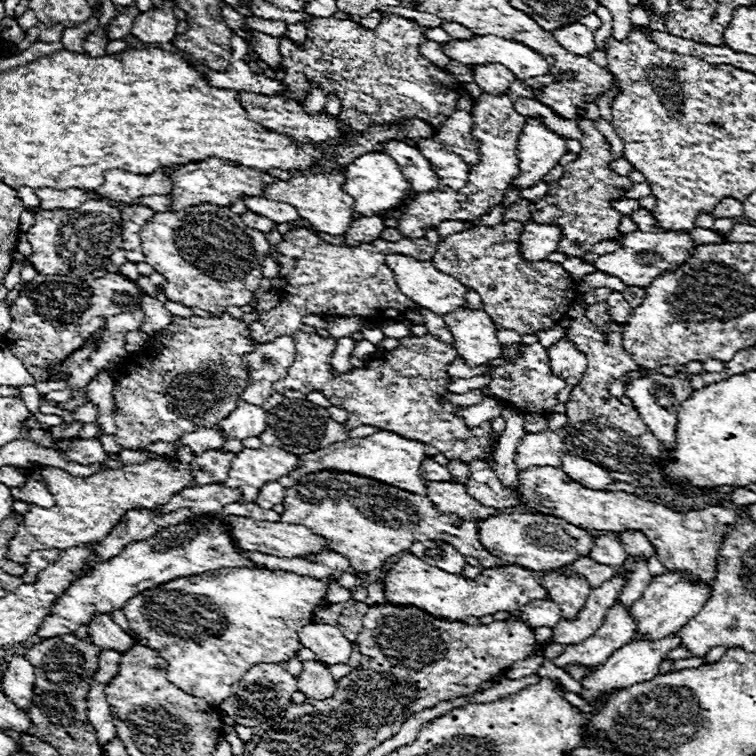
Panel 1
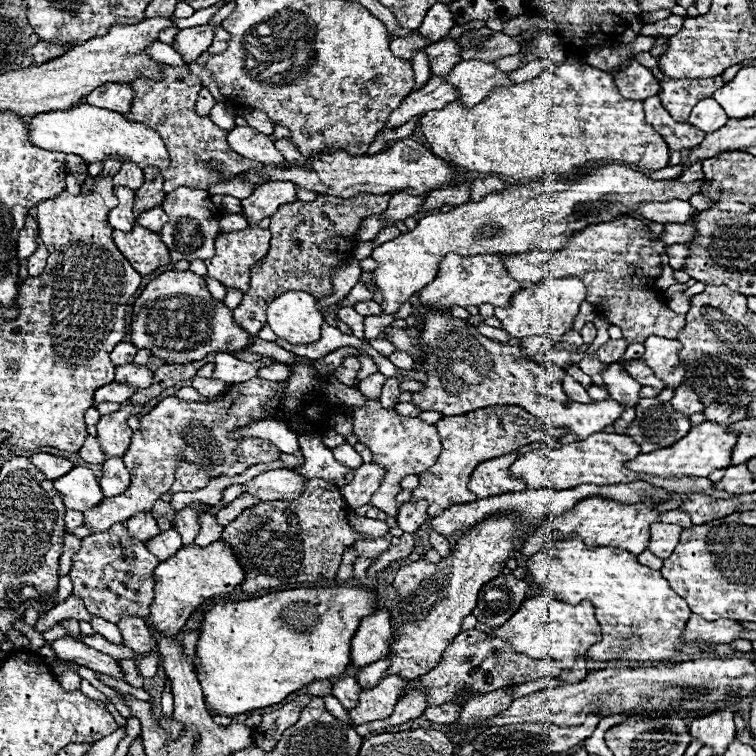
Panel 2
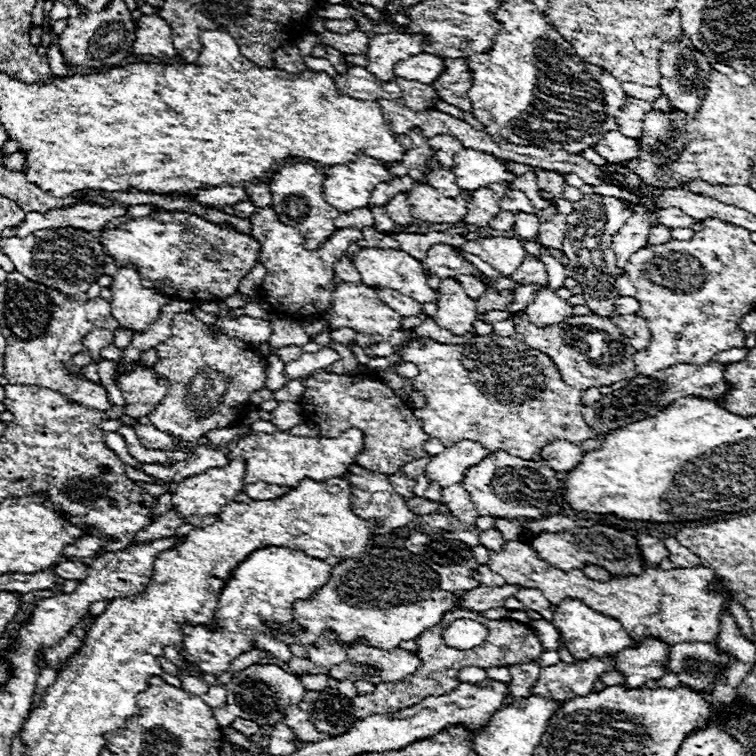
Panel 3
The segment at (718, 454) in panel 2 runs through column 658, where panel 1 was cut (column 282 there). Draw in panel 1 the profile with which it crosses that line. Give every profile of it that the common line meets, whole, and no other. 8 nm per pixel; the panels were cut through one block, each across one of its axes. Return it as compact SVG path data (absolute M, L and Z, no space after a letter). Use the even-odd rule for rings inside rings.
M264 446L258 450L244 448L232 460L232 468L224 486L244 490L242 502L254 502L262 484L290 474L298 464L298 456L278 446Z

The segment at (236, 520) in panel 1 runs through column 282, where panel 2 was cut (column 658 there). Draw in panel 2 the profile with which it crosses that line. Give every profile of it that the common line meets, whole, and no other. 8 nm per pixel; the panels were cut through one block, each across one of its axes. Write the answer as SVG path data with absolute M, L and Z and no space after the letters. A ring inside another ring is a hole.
M656 522L650 526L650 552L656 554L658 558L666 560L674 552L674 546L678 544L678 538L682 534L682 526L678 524L666 524L666 522Z

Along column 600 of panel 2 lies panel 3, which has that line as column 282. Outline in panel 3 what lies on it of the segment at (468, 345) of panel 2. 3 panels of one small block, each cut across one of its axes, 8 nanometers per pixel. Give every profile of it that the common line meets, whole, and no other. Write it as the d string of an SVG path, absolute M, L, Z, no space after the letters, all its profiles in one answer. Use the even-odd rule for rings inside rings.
M278 402L278 406L272 410L272 418L270 422L278 428L278 430L290 430L292 426L302 422L302 408L296 402Z

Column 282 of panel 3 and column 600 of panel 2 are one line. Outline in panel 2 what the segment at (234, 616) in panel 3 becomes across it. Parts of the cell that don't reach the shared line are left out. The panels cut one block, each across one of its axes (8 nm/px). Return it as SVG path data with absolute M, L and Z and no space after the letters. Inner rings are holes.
M568 536L564 540L554 540L548 542L542 550L538 550L534 556L528 558L528 574L532 576L532 580L544 588L546 592L552 592L558 600L566 602L566 604L580 604L582 600L590 600L596 606L596 618L602 626L602 642L590 646L590 650L586 652L588 658L592 660L634 660L634 662L668 662L672 658L676 658L680 652L678 648L682 644L694 644L700 646L704 652L703 657L716 658L714 652L710 652L712 644L704 644L704 642L686 642L682 640L682 630L690 618L690 608L686 604L684 598L680 598L670 584L666 582L666 578L662 578L662 574L658 570L650 570L648 566L642 566L636 562L636 556L620 550L620 548L610 548L610 546L602 546L602 548L592 548L592 546L584 546L582 538L578 536Z

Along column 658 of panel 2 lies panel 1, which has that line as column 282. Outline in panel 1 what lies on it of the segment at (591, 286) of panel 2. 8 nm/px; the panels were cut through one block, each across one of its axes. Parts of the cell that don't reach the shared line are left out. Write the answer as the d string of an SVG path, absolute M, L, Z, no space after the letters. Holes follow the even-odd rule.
M298 228L298 230L292 230L292 232L286 232L286 234L282 234L282 242L276 246L276 252L280 254L280 258L278 258L278 264L282 266L282 268L280 268L280 274L282 274L284 278L288 278L288 284L290 284L290 286L286 286L286 288L282 290L280 304L278 304L274 310L270 310L270 312L262 312L262 314L260 314L260 322L254 322L254 324L250 324L252 338L254 338L256 342L264 344L264 342L272 342L272 338L278 338L280 334L290 334L290 336L294 336L296 332L300 332L300 326L302 326L300 318L302 318L302 316L306 316L306 314L338 314L338 316L358 316L358 318L368 318L368 320L374 320L374 318L378 318L380 314L388 312L388 320L398 320L398 316L402 318L402 314L404 314L404 312L408 312L408 310L418 310L418 304L414 304L414 302L412 302L408 296L404 296L404 294L402 294L402 290L396 286L396 282L394 282L394 274L392 274L392 272L390 272L390 268L384 264L384 258L386 258L388 254L402 252L404 256L414 256L414 258L420 258L420 260L430 260L430 258L436 254L436 248L438 248L438 244L440 244L440 234L438 234L438 230L428 230L428 234L426 234L424 238L418 238L418 240L402 238L400 242L386 242L386 240L380 240L380 238L378 238L378 240L374 240L374 242L370 242L370 244L356 246L356 248L348 248L348 246L332 246L332 244L324 242L322 238L318 238L314 232L310 232L308 228Z

